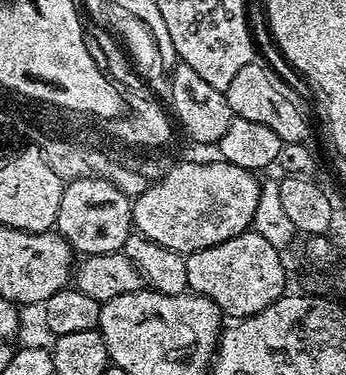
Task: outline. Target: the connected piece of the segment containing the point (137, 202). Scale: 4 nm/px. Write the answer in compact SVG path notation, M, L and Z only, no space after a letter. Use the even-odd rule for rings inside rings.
M222 159L214 160L172 164L171 169L160 176L156 185L155 182L148 184L147 189L134 198L131 207L131 219L137 232L145 235L145 239L153 239L153 243L161 243L161 247L169 247L174 253L184 255L225 243L225 239L233 239L248 232L258 207L260 178L255 178L258 176L252 170L242 169Z

